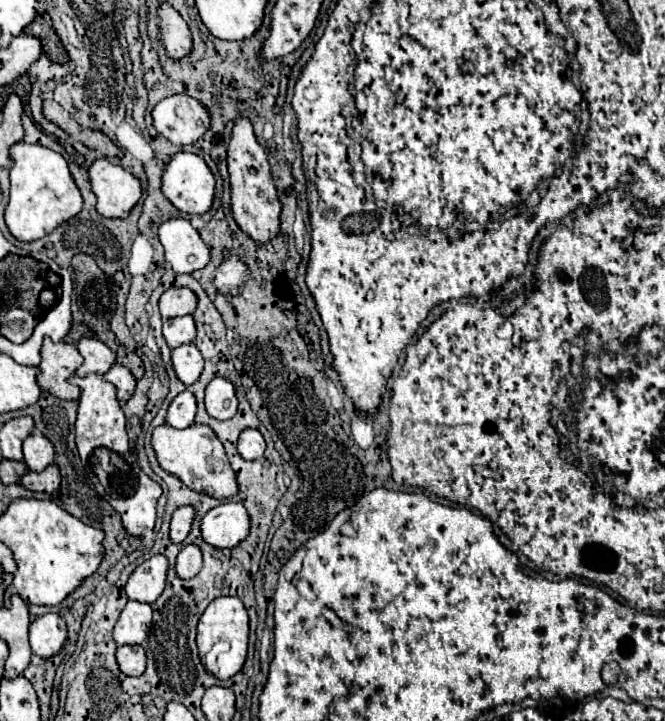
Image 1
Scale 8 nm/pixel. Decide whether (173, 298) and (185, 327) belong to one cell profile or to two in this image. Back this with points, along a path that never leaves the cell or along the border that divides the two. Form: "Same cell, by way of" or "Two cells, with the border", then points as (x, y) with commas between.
Two cells, with the border (163, 320), (173, 319), (174, 317), (181, 317), (184, 315), (193, 315)

